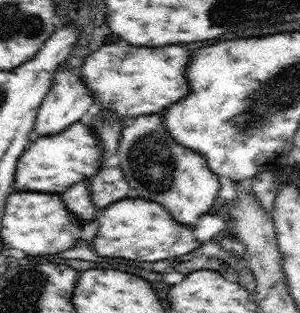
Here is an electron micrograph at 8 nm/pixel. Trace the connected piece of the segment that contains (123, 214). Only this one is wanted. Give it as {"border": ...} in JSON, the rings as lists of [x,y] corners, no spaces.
{"border":[[[127,197],[109,205],[99,215],[99,229],[93,241],[95,251],[103,257],[125,257],[139,261],[161,261],[191,253],[200,246],[194,229],[183,225],[170,215],[160,203],[138,197]]]}

